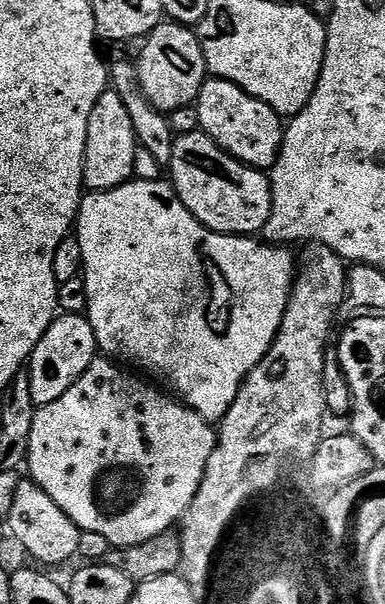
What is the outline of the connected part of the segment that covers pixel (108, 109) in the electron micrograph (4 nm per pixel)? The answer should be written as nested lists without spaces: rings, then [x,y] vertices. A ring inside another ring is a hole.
[[[107,90],[98,97],[86,125],[86,153],[84,154],[84,186],[89,192],[109,191],[133,178],[134,157],[138,144],[130,113],[122,105],[122,97]]]

